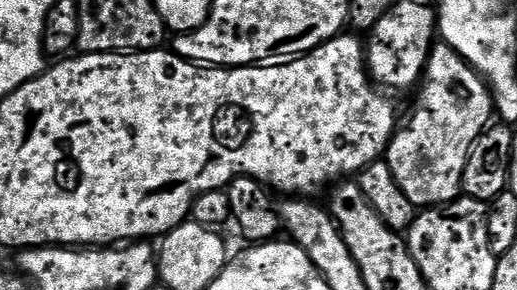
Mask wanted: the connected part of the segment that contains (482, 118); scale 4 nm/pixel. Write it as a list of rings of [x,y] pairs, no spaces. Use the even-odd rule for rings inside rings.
[[[442,43],[436,44],[431,50],[418,93],[419,102],[416,103],[407,126],[404,129],[402,126],[387,144],[385,160],[393,171],[393,179],[401,183],[401,191],[409,195],[409,199],[416,207],[438,207],[447,205],[460,196],[469,151],[484,129],[492,124],[495,102],[491,99],[487,82],[480,77],[479,72],[468,65],[462,55],[453,51],[453,47]]]

